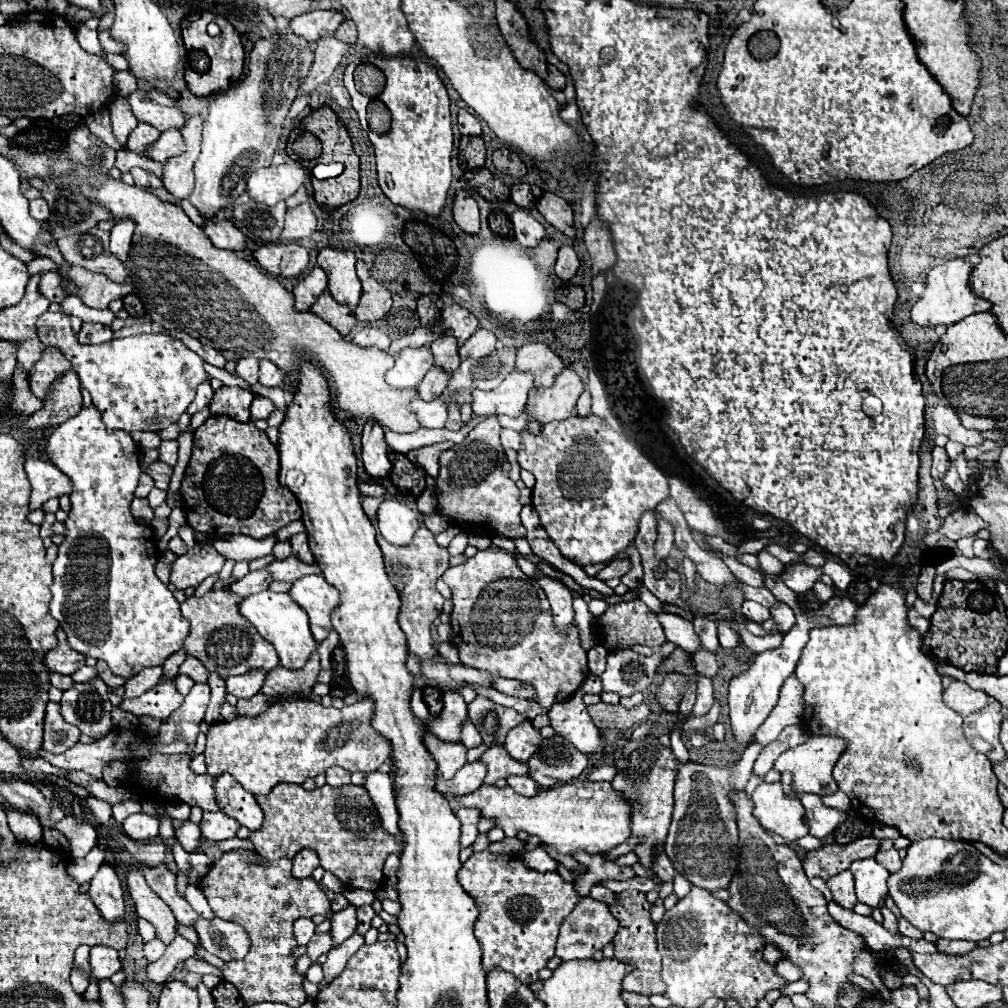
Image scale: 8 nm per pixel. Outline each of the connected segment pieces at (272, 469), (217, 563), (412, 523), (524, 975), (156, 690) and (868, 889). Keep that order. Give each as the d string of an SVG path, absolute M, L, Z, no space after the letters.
M213 415L195 431L181 495L187 523L209 537L249 535L265 539L287 523L301 519L299 501L279 485L279 451L253 421L239 423Z
M197 543L173 563L171 583L183 591L199 587L209 575L219 573L223 563L225 557L219 555L211 543Z
M385 499L379 505L377 531L389 543L395 543L395 545L409 543L417 529L419 529L419 521L417 521L415 511L409 505L397 499Z
M479 851L459 869L459 883L479 907L475 937L481 943L485 971L501 967L525 985L537 981L539 969L543 969L555 955L555 941L561 923L581 899L573 881L563 879L557 871L533 871L517 855Z
M159 681L153 689L149 689L137 699L123 699L121 709L137 717L149 715L165 721L181 703L183 703L183 697L175 691L173 681Z
M859 859L851 863L849 871L853 873L855 879L857 899L873 909L885 907L889 871L883 865L879 865L875 859Z

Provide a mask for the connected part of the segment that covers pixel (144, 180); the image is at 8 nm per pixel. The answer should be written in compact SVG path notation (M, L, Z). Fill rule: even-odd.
M133 167L130 173L133 175L134 184L137 185L137 187L153 187L153 189L157 189L157 187L163 185L161 179L159 179L155 173L143 171L141 167Z

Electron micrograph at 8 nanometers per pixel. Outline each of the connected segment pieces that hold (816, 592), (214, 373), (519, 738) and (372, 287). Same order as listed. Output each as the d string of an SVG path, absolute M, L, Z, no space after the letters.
M816 582L813 589L810 590L810 593L821 602L827 601L834 595L834 593L832 593L832 587L822 582Z
M205 363L205 370L208 372L211 378L220 380L223 385L227 386L239 386L251 391L250 385L237 375L231 375L224 369L216 368L208 363Z
M525 719L523 723L519 723L515 729L509 731L507 739L505 739L505 749L509 751L509 755L513 759L519 761L529 761L529 757L539 749L541 745L541 735L539 729L533 727L531 719Z
M357 261L357 275L363 283L363 293L355 309L355 317L365 323L377 321L391 309L391 293L369 275L369 269L363 261Z

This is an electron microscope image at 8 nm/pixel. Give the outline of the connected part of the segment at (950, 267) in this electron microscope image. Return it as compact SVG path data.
M951 259L951 261L945 261L937 267L933 267L929 271L929 277L927 277L925 293L921 295L921 299L911 309L911 321L921 325L921 327L953 325L953 323L965 319L971 313L989 311L993 305L987 299L977 297L969 287L971 273L973 273L973 265L967 263L965 259Z

